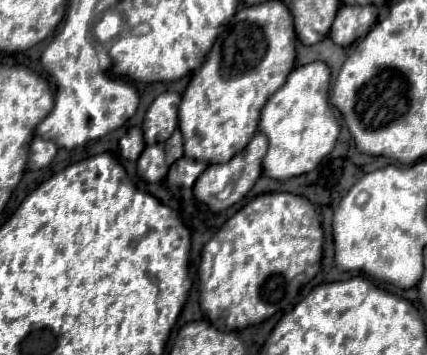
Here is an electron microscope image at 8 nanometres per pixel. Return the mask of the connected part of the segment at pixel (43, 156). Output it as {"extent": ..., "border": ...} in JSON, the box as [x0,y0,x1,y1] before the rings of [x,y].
{"extent":[28,137,58,169],"border":[[[34,137],[30,143],[30,153],[28,153],[28,169],[46,167],[54,159],[56,151],[58,151],[58,147],[52,141],[44,141],[42,137]]]}

